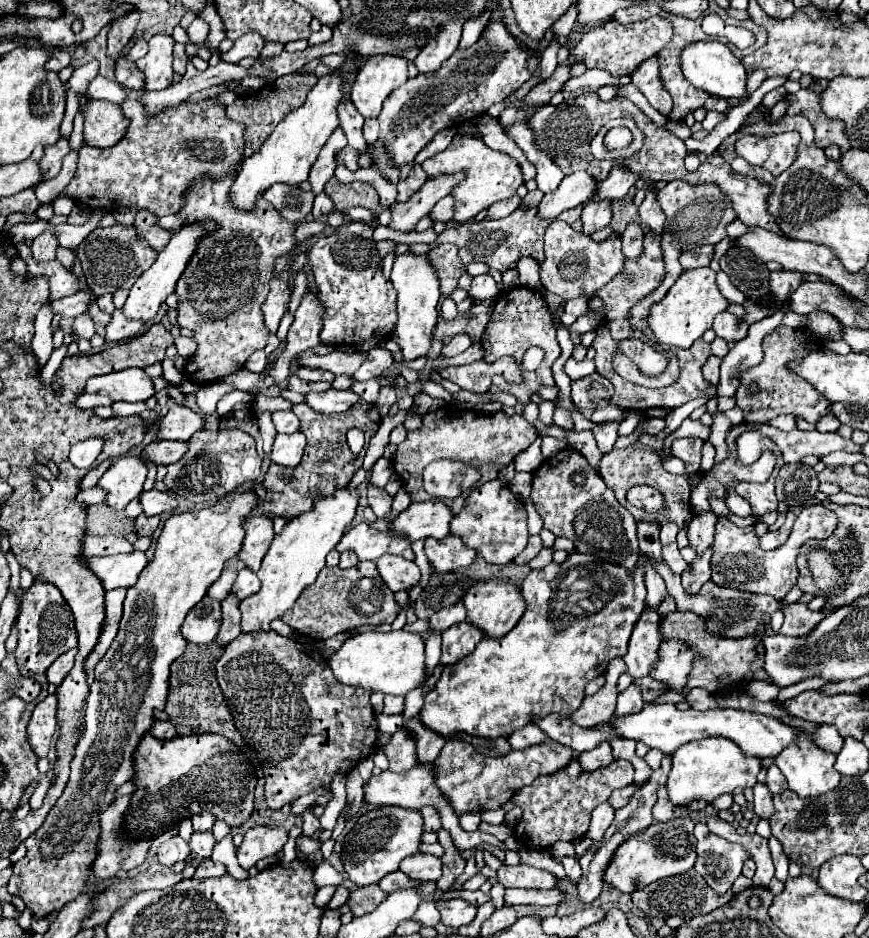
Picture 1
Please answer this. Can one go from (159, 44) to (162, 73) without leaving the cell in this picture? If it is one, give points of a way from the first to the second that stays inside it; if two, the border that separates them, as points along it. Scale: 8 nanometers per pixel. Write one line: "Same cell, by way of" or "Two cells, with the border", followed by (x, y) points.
Same cell, by way of (162, 60)

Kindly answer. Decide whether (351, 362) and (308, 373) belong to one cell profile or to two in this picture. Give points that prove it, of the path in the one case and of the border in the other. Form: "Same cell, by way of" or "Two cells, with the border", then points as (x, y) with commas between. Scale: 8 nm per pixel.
Two cells, with the border (300, 367), (330, 370), (331, 372), (333, 372), (333, 374), (335, 374), (336, 377)

